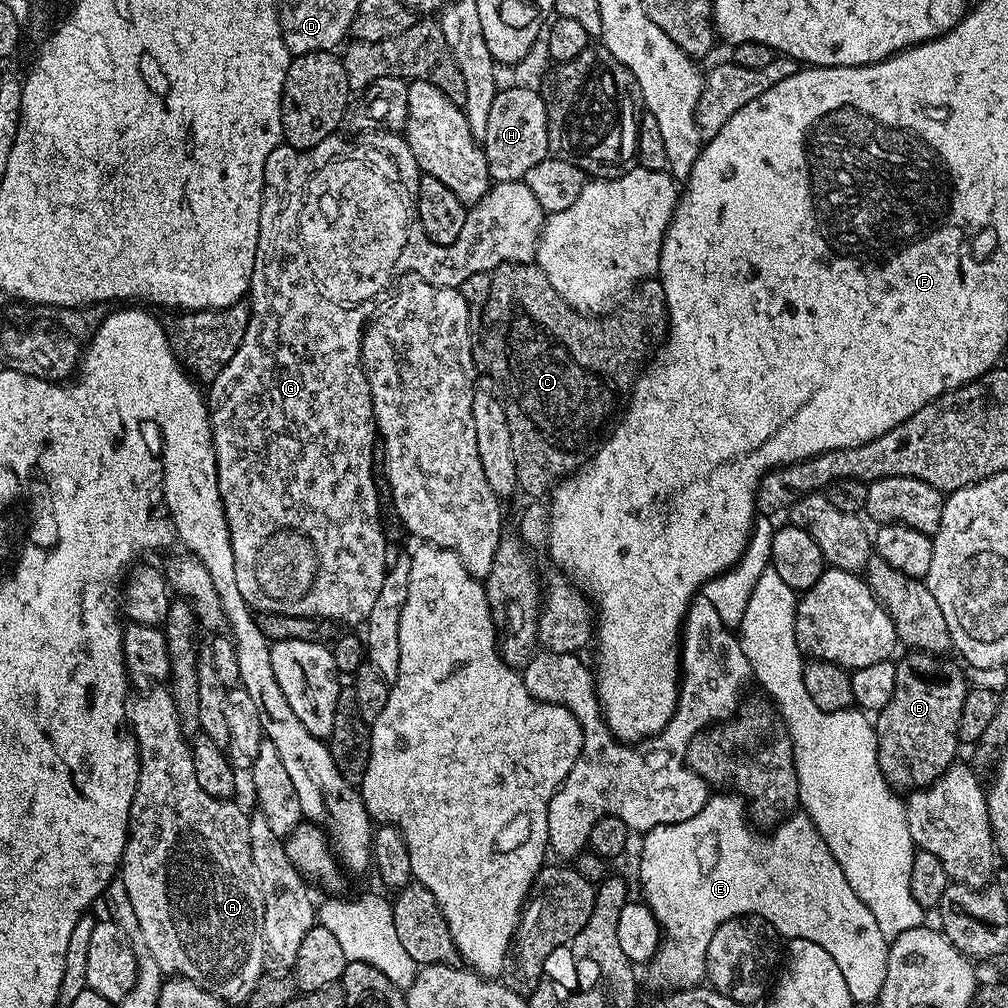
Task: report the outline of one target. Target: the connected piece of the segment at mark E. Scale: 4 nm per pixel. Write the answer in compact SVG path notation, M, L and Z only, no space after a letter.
M713 795L706 802L706 806L702 806L702 810L698 810L698 814L694 814L694 818L686 818L686 822L674 822L666 826L658 826L643 833L644 845L640 848L640 888L644 891L642 900L654 914L662 933L660 947L657 948L656 955L650 961L653 982L660 987L660 990L679 990L693 987L697 983L696 971L700 972L705 963L707 947L710 946L711 936L714 935L715 931L727 920L738 916L754 915L768 920L779 932L779 935L788 940L806 938L806 942L818 942L818 946L822 946L822 950L826 950L826 954L830 954L830 958L834 958L834 962L838 962L838 970L842 970L842 978L846 978L846 986L850 990L853 1005L875 1005L882 994L882 982L886 982L889 941L882 934L882 930L878 930L878 922L874 922L874 914L870 914L870 910L866 910L866 902L862 902L862 898L858 898L858 894L854 894L854 890L850 890L850 882L846 882L846 874L842 874L842 866L838 866L834 854L830 854L822 834L816 829L816 823L806 815L792 814L775 825L769 831L772 832L769 836L763 836L762 833L755 832L744 821L744 816L746 817L745 801L739 795L728 795L732 796Z

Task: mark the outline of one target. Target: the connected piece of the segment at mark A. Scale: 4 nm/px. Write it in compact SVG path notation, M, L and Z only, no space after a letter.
M160 686L148 692L145 696L140 696L131 701L126 708L126 720L130 725L131 735L136 741L136 749L140 751L140 773L138 774L138 786L136 787L136 793L134 794L134 802L130 806L130 818L128 819L128 841L124 847L124 858L122 861L122 877L126 884L127 893L130 894L131 903L134 905L134 914L138 918L138 926L140 931L138 933L139 939L144 939L143 947L154 958L154 962L158 962L161 973L167 974L169 977L179 977L181 980L189 980L194 982L202 990L206 990L210 994L214 994L219 1000L225 1000L229 1006L243 1006L244 1003L250 998L250 994L254 994L254 990L260 985L262 977L265 975L266 969L264 967L264 939L262 938L262 918L264 917L264 899L262 898L262 886L260 885L260 879L258 878L258 870L254 870L254 858L250 854L250 830L248 829L249 813L243 812L242 809L236 805L236 802L232 800L219 800L214 798L210 794L206 794L206 790L202 790L202 786L198 786L198 774L194 774L194 762L192 761L192 749L190 747L189 737L185 736L183 730L180 728L180 719L176 713L176 707L172 701L171 691L167 687Z

